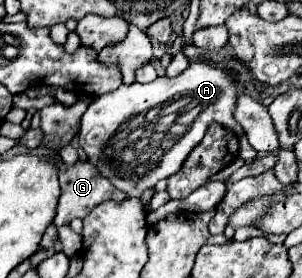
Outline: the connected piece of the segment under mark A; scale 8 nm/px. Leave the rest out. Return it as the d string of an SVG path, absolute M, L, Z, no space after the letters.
M200 59L176 77L162 75L146 85L120 85L116 91L94 99L82 115L78 141L102 177L110 179L112 185L128 193L128 197L140 197L160 179L178 173L190 149L202 141L212 123L220 123L236 135L242 135L242 127L234 121L236 99L242 91L244 83L232 69Z

